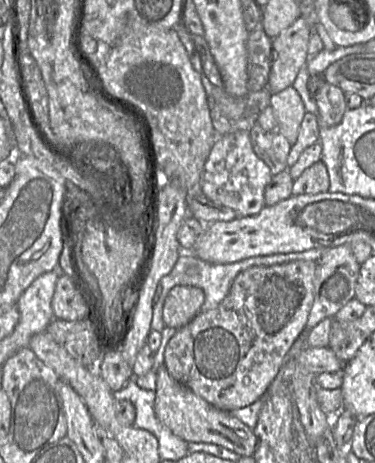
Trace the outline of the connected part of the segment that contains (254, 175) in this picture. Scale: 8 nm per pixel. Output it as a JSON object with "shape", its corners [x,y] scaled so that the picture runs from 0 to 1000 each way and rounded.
{"shape":[[[635,283],[584,296],[568,313],[536,378],[536,417],[573,441],[619,451],[635,467],[675,467],[707,445],[704,410],[723,384],[720,363],[675,326],[667,285]]]}

